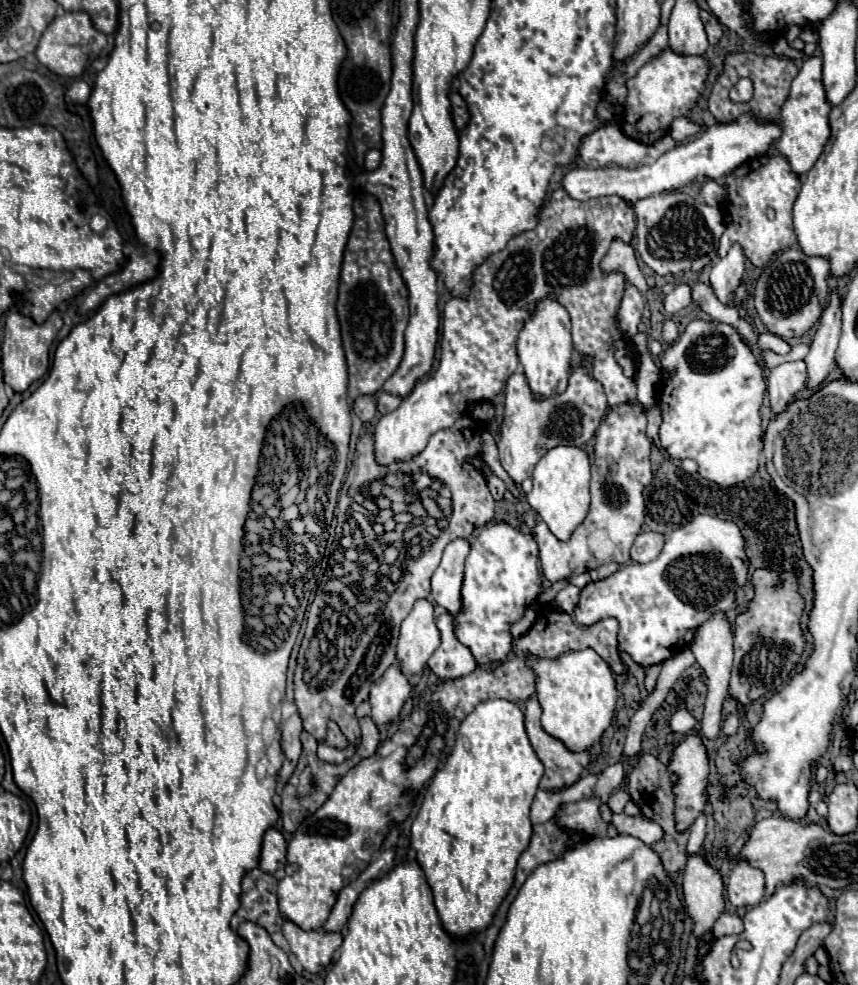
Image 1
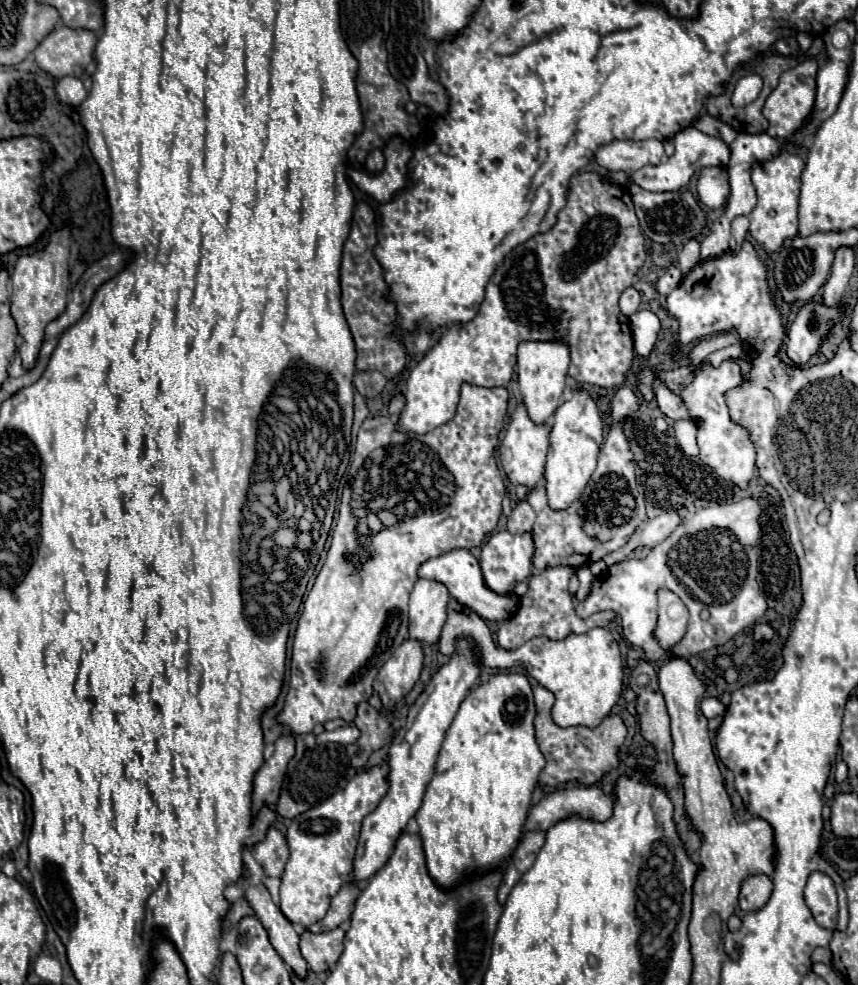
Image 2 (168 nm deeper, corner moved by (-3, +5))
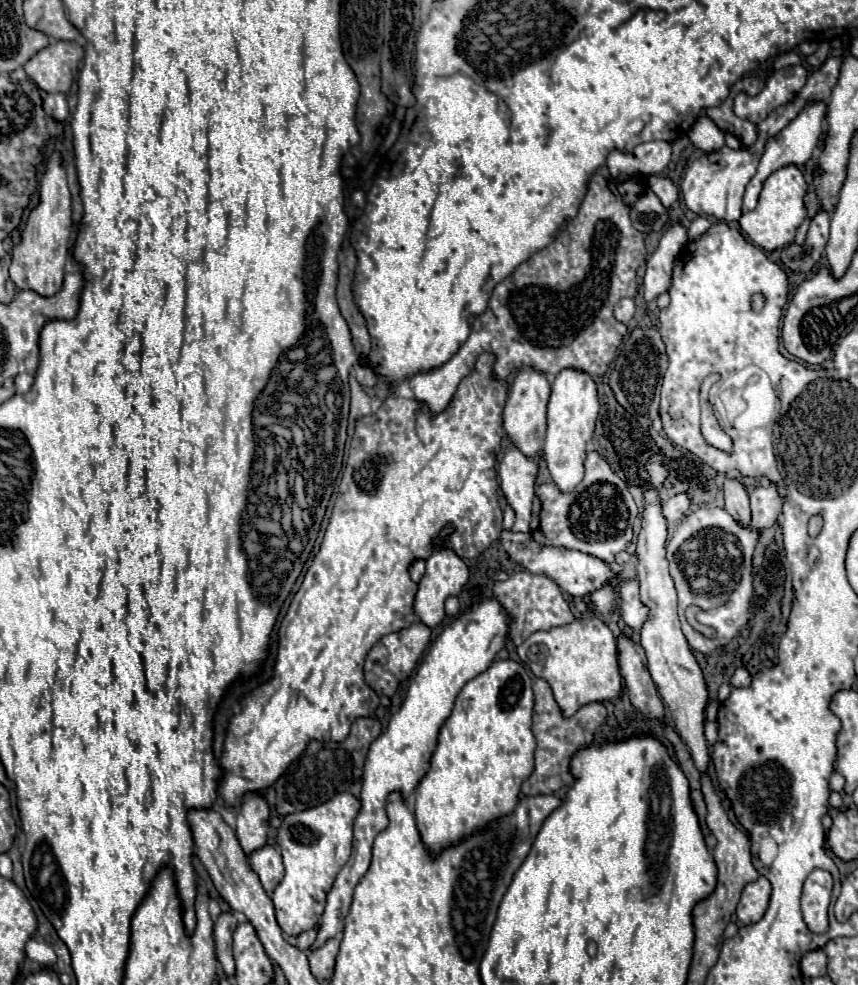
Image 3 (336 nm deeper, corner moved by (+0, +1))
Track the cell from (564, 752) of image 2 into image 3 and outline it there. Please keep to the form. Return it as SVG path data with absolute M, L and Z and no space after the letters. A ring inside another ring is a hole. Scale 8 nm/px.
M544 679L534 681L534 725L532 733L536 737L538 749L536 749L536 767L530 779L524 781L522 793L524 795L550 795L556 793L562 787L570 787L574 783L574 775L570 771L572 757L584 749L586 745L592 745L596 741L596 729L606 723L606 709L600 703L584 705L574 717L566 719L560 713L560 707L554 701L552 689Z

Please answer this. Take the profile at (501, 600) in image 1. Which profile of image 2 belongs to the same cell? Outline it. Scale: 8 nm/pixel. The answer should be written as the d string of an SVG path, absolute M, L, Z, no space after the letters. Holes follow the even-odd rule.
M493 533L481 545L479 561L487 587L501 595L511 593L513 583L525 581L531 575L533 551L535 545L531 533Z

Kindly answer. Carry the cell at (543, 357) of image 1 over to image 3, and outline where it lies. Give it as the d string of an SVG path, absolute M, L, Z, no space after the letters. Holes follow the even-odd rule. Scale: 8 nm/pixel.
M528 367L522 369L510 389L508 401L504 405L504 431L508 433L508 437L512 439L512 443L526 455L526 457L536 457L542 449L544 443L544 435L546 435L546 405L548 405L548 397L552 393L552 385L546 379L546 373Z

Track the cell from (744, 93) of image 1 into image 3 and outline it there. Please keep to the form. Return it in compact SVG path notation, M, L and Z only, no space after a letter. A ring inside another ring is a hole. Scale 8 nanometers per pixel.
M802 65L778 69L766 79L766 87L760 95L746 97L746 93L738 93L734 99L734 113L752 123L760 123L778 107L794 101L806 85L806 79L808 73Z

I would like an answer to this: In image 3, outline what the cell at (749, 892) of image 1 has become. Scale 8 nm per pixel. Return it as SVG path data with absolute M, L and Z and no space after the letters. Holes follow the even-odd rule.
M760 877L754 883L748 883L742 891L736 915L744 925L756 923L760 921L760 917L764 915L768 901L770 901L770 881L766 877Z

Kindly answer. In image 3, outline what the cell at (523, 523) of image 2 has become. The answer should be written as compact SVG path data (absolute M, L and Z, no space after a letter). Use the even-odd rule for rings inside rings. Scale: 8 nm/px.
M510 445L504 453L502 463L498 465L498 477L504 497L508 499L516 513L516 521L512 525L514 533L528 533L528 525L532 519L536 475L538 475L536 459L526 457L516 445Z

